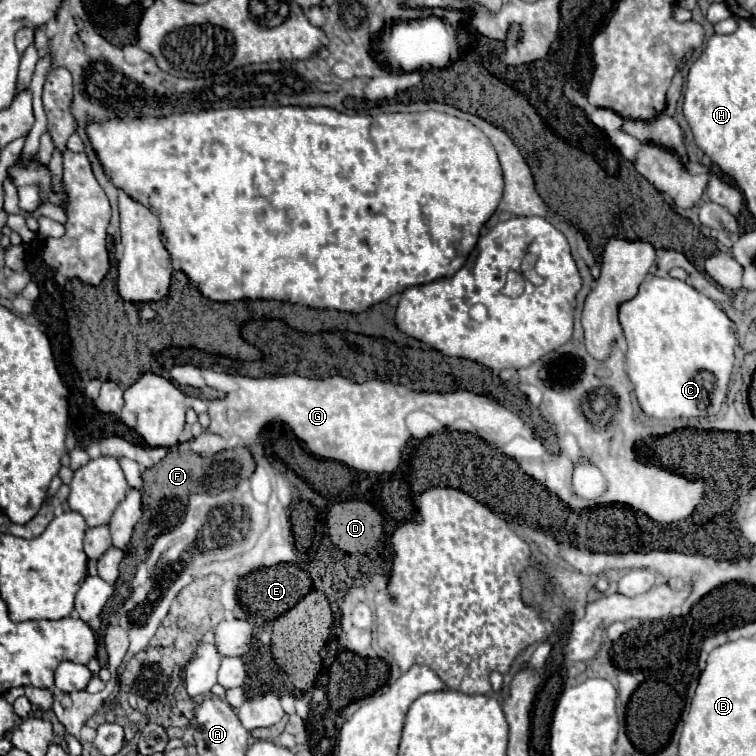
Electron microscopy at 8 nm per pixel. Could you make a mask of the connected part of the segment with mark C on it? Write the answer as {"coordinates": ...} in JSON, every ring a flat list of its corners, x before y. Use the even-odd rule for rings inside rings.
{"coordinates":[[648,276,640,284,640,292,620,306,620,324,626,336,626,370,634,384,640,408,660,420,676,418,708,418,720,412,726,398,728,380,734,368,736,336,732,320,704,294,676,278]]}

